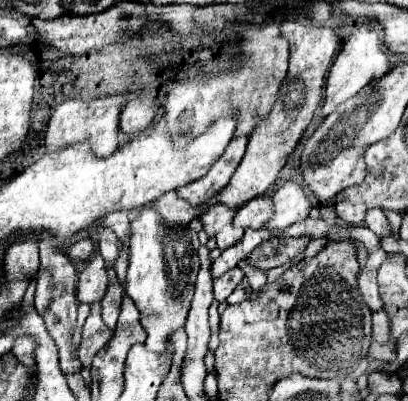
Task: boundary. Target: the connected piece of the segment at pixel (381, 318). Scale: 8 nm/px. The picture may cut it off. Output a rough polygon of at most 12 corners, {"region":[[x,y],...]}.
{"region":[[385,309],[373,313],[373,337],[389,339],[389,317]]}

